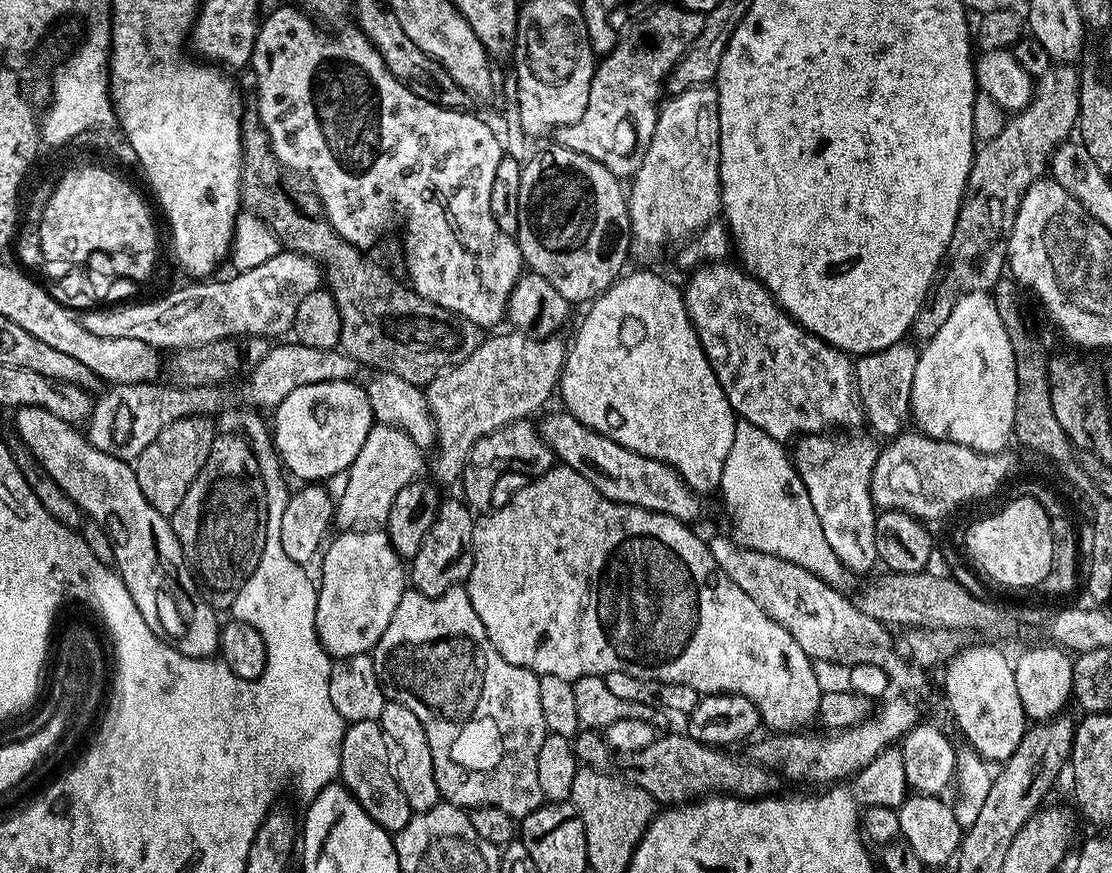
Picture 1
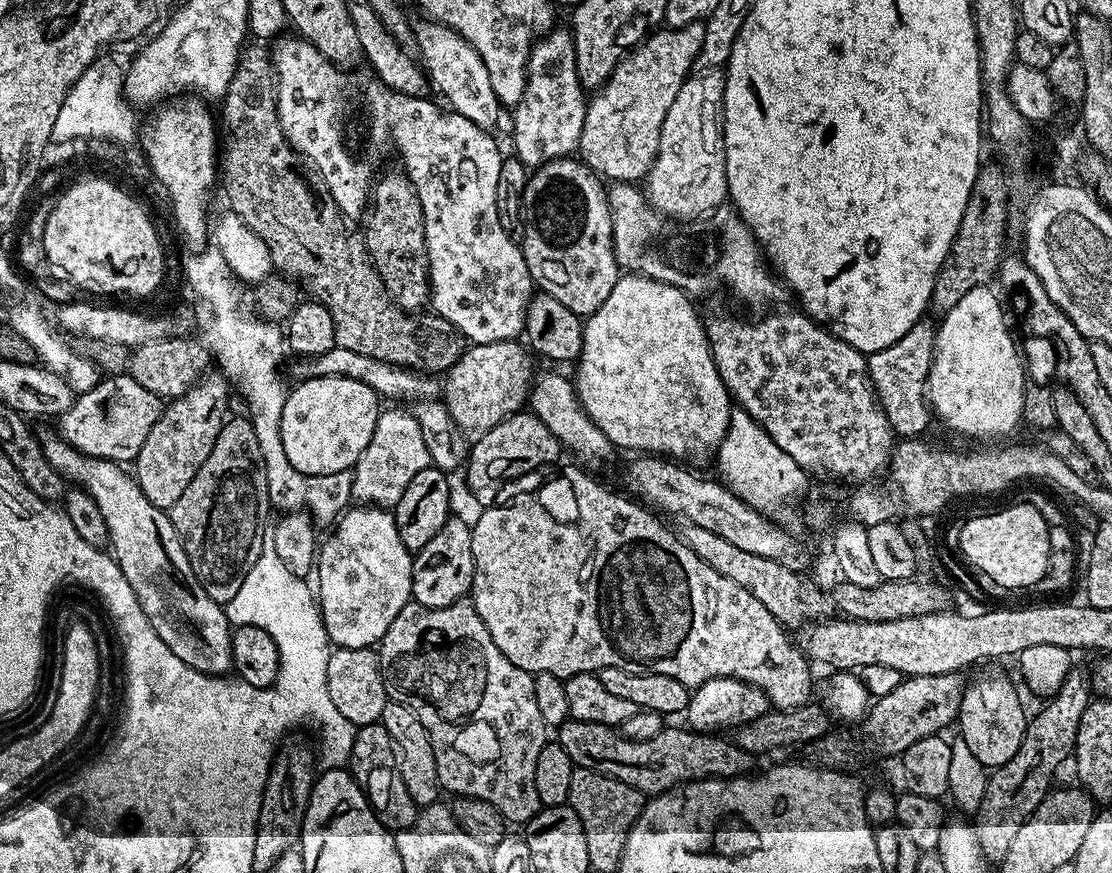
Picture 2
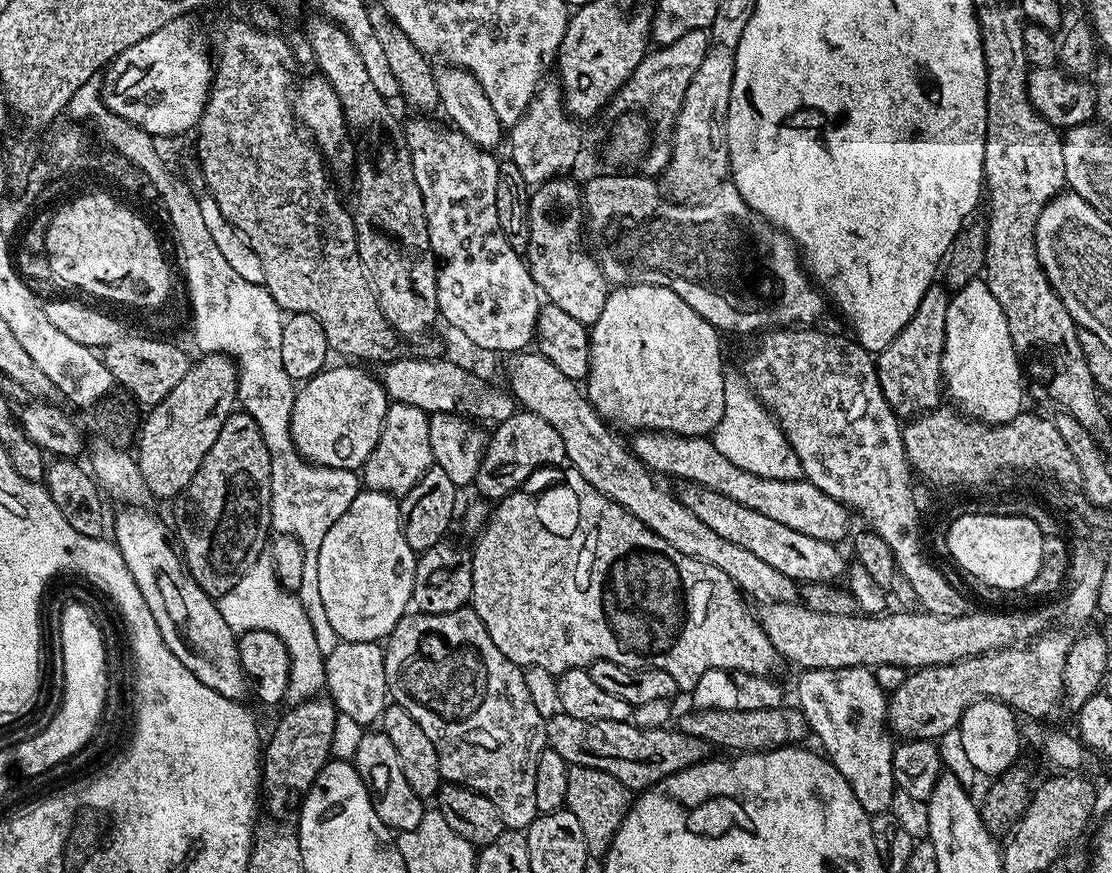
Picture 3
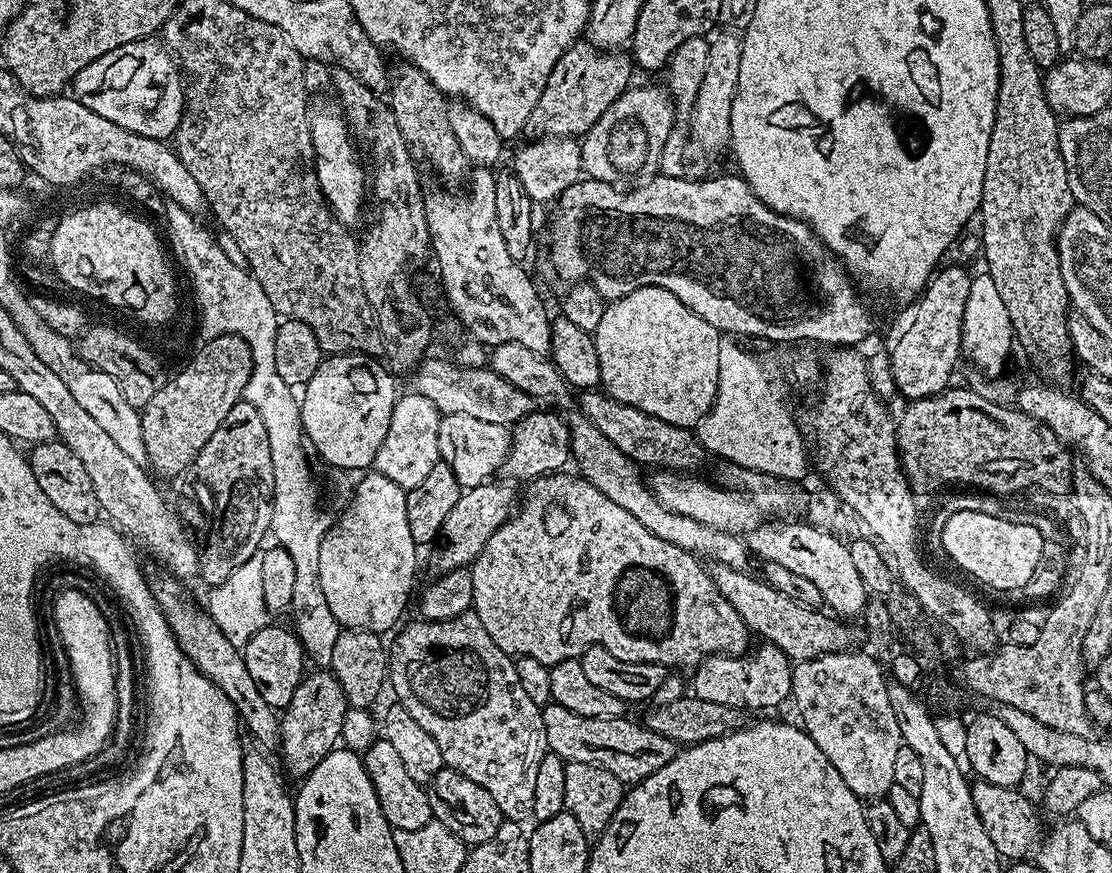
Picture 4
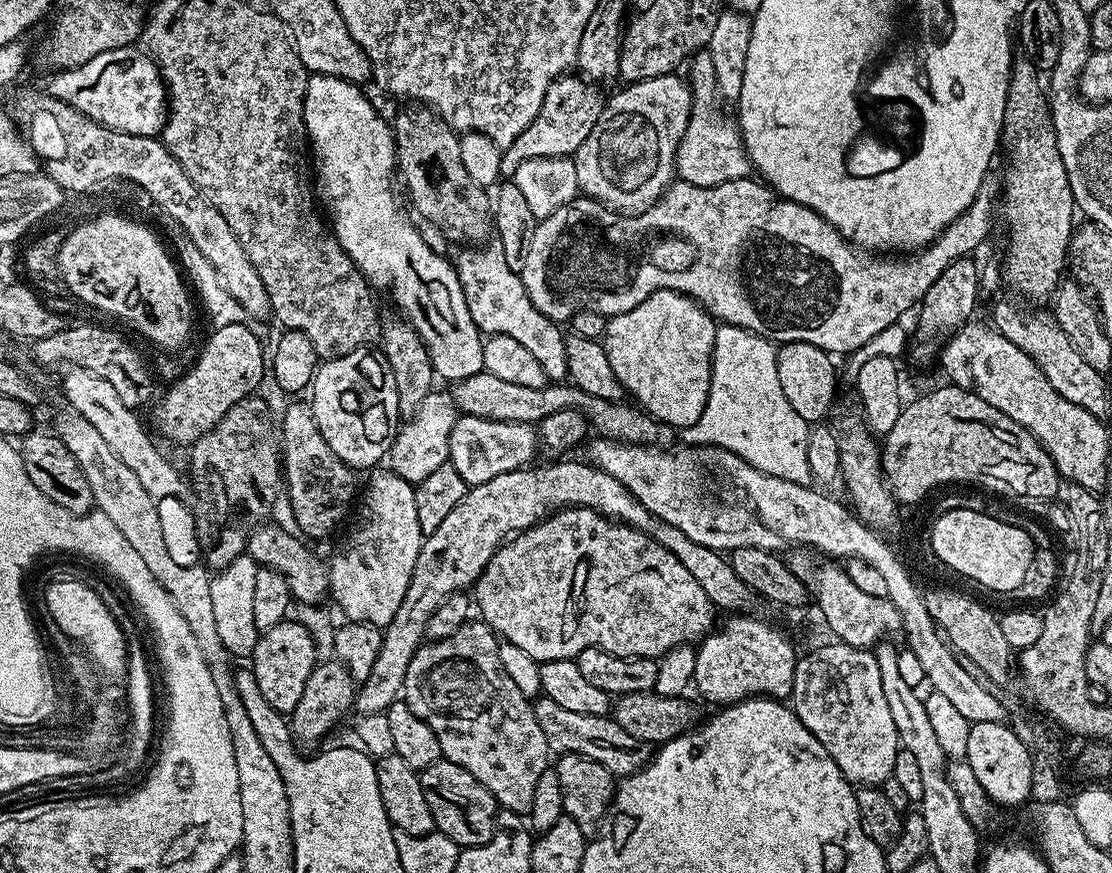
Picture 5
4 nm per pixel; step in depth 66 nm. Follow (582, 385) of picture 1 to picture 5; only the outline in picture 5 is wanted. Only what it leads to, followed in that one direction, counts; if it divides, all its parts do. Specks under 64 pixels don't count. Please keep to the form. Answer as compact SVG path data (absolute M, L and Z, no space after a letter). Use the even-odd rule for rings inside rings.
M658 290L634 310L605 323L602 343L618 382L654 419L683 430L702 418L712 381L712 351L717 321L681 292Z

